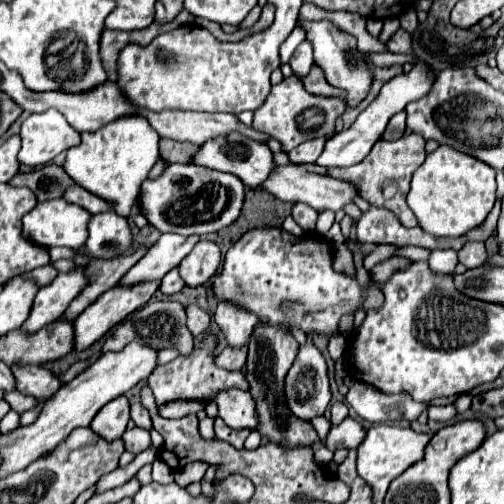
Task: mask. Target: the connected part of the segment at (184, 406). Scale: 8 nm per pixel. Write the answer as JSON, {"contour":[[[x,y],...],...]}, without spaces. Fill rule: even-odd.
{"contour":[[[176,400],[159,407],[159,414],[168,419],[182,418],[188,414],[196,414],[205,408],[205,402],[198,400]]]}

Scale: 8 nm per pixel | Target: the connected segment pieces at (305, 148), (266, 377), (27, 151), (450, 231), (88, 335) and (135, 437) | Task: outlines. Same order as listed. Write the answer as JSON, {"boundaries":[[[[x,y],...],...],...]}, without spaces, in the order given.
{"boundaries":[[[[322,138],[320,140],[304,142],[298,148],[294,148],[294,150],[288,152],[288,160],[292,164],[310,164],[310,162],[316,162],[316,158],[320,156],[324,144],[326,144],[326,140],[322,140]]],[[[258,322],[250,342],[248,342],[248,362],[246,362],[246,378],[250,382],[250,394],[256,400],[256,410],[260,416],[260,426],[258,432],[274,442],[282,444],[282,448],[296,448],[296,446],[310,446],[312,442],[318,440],[316,430],[312,424],[298,420],[292,416],[292,412],[286,406],[284,398],[284,378],[296,358],[298,352],[298,342],[286,328],[274,328],[272,324],[262,324]]],[[[58,110],[32,114],[20,128],[22,150],[18,162],[22,166],[44,166],[60,152],[80,144],[80,134],[66,122]]],[[[440,146],[436,152],[428,154],[426,162],[414,172],[408,192],[408,206],[416,214],[418,226],[432,236],[452,236],[452,238],[464,236],[472,228],[478,228],[490,214],[494,200],[496,200],[496,170],[450,146]]],[[[144,280],[138,282],[134,286],[116,286],[108,292],[104,292],[96,302],[92,302],[76,320],[74,320],[74,334],[76,334],[76,352],[82,352],[86,348],[90,348],[98,338],[102,338],[112,326],[116,326],[118,322],[122,322],[128,314],[136,312],[138,308],[142,308],[152,294],[158,290],[160,280]]],[[[132,428],[132,430],[126,430],[124,436],[124,448],[132,454],[138,454],[142,450],[146,450],[152,442],[150,442],[150,432],[144,430],[144,428]]]]}

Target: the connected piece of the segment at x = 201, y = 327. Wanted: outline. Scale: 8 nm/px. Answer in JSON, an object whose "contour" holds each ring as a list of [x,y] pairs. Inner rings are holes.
{"contour":[[[188,304],[184,308],[186,308],[186,318],[188,318],[186,326],[190,328],[192,336],[198,338],[200,334],[204,334],[210,328],[210,316],[198,304]]]}

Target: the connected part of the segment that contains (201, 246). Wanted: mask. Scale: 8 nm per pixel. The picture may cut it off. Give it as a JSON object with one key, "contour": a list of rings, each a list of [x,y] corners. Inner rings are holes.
{"contour":[[[198,242],[194,250],[180,262],[178,270],[186,286],[198,288],[214,278],[222,268],[222,254],[214,242]]]}

